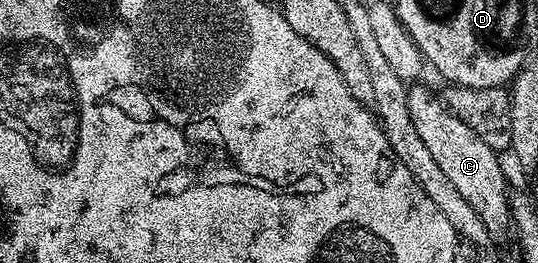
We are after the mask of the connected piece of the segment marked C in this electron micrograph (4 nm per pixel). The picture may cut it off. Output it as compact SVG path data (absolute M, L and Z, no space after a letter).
M409 86L408 101L410 103L410 117L414 117L414 129L418 129L418 137L422 137L422 142L426 149L438 161L442 168L442 173L446 173L447 179L454 184L454 189L462 193L462 198L478 213L482 219L482 225L486 225L489 236L493 240L509 238L512 226L512 210L508 207L510 190L508 183L504 180L504 171L500 168L501 156L490 149L448 107L445 107L443 98L439 94L435 95L428 87Z

